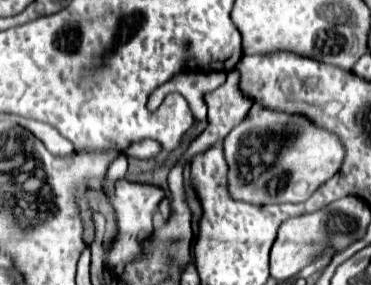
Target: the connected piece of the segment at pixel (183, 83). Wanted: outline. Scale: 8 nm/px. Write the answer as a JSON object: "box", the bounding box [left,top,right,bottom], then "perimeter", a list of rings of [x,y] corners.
{"box":[148,71,226,121],"perimeter":[[[220,71],[220,73],[184,73],[184,75],[178,75],[174,79],[170,79],[168,83],[164,83],[162,87],[158,87],[150,95],[148,109],[156,111],[168,93],[178,91],[188,101],[194,119],[196,121],[204,121],[206,119],[204,95],[212,93],[214,89],[218,89],[224,81],[226,81],[226,73],[224,71]]]}

